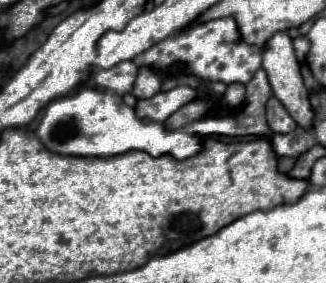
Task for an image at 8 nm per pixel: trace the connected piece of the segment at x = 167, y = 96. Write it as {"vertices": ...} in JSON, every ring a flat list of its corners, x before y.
{"vertices":[[176,86,168,92,158,92,152,98,142,98,136,102,134,110,140,118,150,118,154,122,164,122,170,114,174,114,180,106,192,102,198,92,190,86]]}

